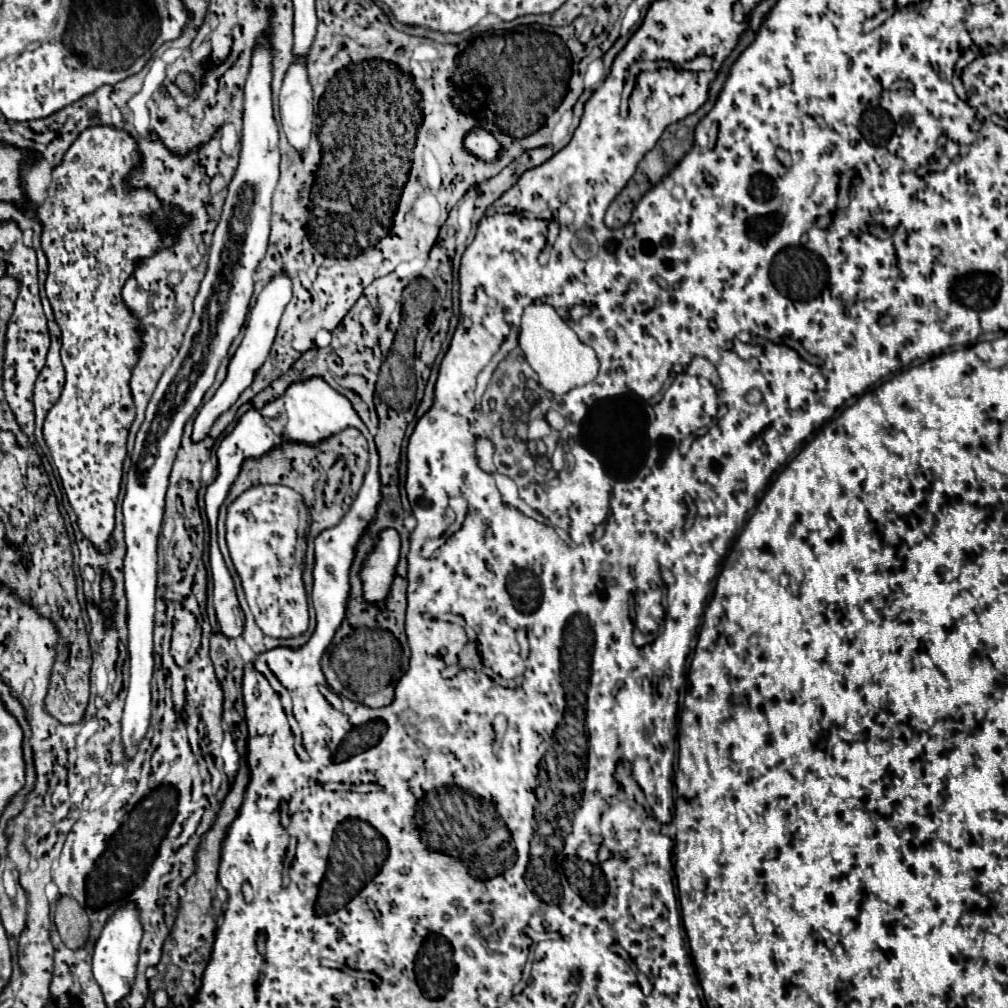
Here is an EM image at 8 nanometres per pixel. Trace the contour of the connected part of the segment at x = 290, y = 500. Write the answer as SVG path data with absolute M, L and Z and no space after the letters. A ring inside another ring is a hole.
M258 484L242 492L226 516L226 542L242 580L246 602L258 628L272 638L300 636L308 628L308 598L302 582L306 542L298 534L296 502L302 496L288 486ZM280 558L288 560L280 570Z

